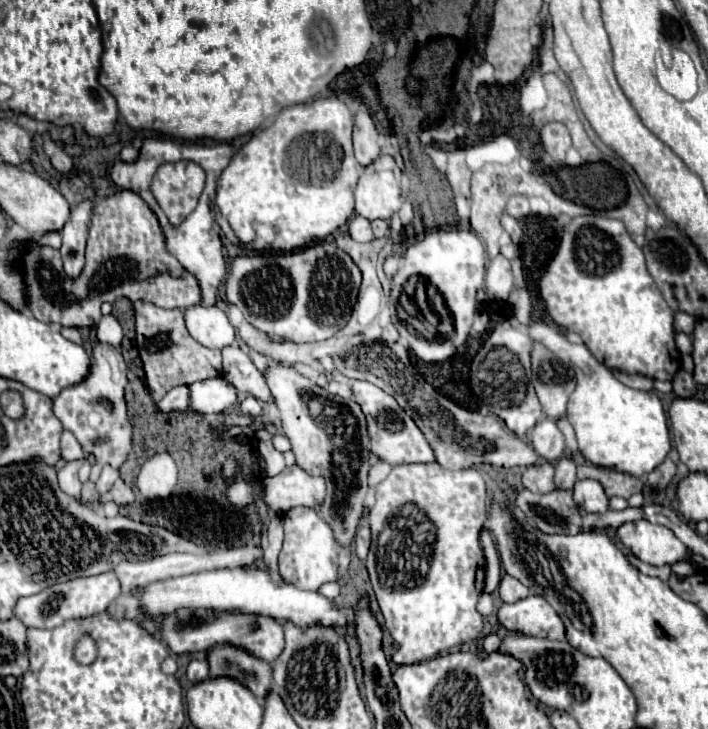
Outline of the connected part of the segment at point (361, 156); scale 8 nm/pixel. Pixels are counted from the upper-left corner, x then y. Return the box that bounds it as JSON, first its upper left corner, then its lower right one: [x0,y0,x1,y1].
[354,110,380,166]

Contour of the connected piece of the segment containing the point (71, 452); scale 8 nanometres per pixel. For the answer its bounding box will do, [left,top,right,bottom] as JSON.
[62,430,84,460]

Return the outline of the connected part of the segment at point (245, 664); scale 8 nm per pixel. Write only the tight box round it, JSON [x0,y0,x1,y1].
[206,646,272,698]

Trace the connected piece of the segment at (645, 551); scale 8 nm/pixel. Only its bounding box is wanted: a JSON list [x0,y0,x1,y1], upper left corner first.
[616,520,686,566]

